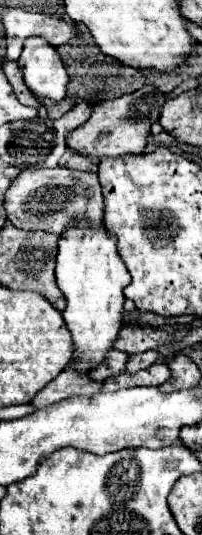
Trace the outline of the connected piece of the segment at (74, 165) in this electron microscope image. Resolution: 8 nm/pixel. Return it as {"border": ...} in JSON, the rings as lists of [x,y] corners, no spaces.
{"border":[[[74,154],[70,160],[68,160],[68,164],[66,164],[68,168],[72,168],[72,170],[98,170],[98,160],[94,160],[94,158],[88,158],[88,156],[78,156],[78,154]]]}

